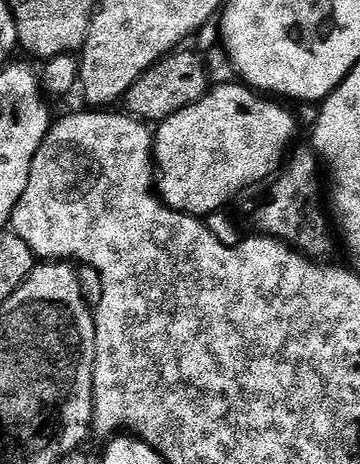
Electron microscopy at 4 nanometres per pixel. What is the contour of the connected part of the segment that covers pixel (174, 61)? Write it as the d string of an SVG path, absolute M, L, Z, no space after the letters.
M175 50L168 56L162 57L157 64L142 75L126 91L124 97L125 111L135 120L143 122L161 122L172 114L200 102L211 87L210 79L206 73L206 61L201 55L187 50Z

